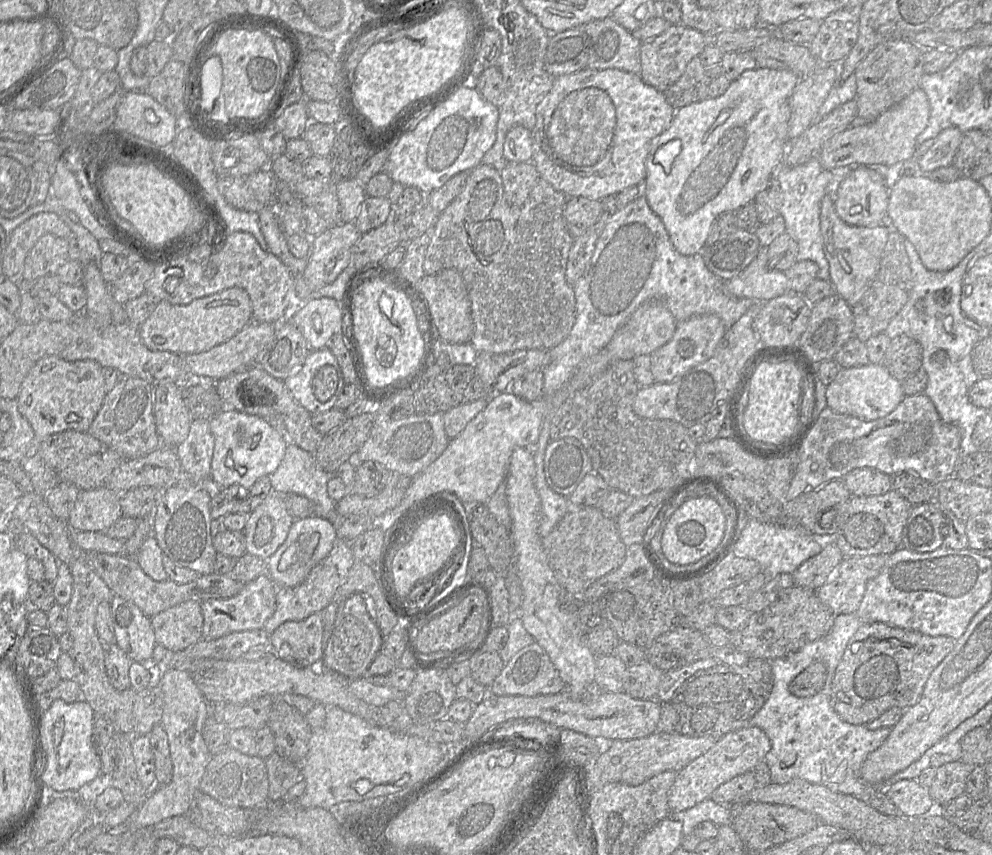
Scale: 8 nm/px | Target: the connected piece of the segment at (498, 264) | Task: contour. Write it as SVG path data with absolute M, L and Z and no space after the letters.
M481 163L467 172L462 190L439 214L430 231L424 272L434 275L444 269L454 269L462 276L471 301L474 325L470 343L477 352L549 350L569 335L576 321L576 299L573 287L566 280L568 256L574 241L563 216L568 198L540 178L522 206L511 206L505 199L500 170Z

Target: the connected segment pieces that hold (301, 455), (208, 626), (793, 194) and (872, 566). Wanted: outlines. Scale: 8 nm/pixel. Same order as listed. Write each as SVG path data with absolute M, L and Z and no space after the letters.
M288 442L282 462L269 477L274 493L297 494L306 497L313 504L313 515L325 518L337 527L341 517L336 512L336 502L327 493L327 483L333 475L317 465L313 454L301 449L293 442Z
M267 573L259 575L244 585L235 596L228 599L208 599L201 603L203 614L203 638L218 639L235 632L263 628L266 621L276 609L276 593L278 586Z
M819 158L795 167L782 163L776 171L782 191L780 215L784 218L786 232L798 244L797 260L811 260L819 267L818 277L829 279L829 262L823 248L823 238L820 228L821 201L826 194L834 196L834 177L831 170L822 167Z
M888 556L845 557L832 577L815 590L817 596L836 615L856 613L867 583L880 574Z

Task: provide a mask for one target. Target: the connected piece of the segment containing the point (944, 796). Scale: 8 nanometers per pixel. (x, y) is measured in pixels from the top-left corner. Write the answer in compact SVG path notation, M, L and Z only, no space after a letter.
M962 761L946 763L936 771L929 793L937 807L945 807L966 793L966 782L975 766Z

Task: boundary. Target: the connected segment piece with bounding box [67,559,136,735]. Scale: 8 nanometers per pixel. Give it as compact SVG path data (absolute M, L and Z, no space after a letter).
M84 559L71 563L70 570L73 576L73 593L67 605L68 632L73 636L74 643L67 653L75 662L74 679L82 689L83 699L90 704L96 714L109 717L116 727L116 733L132 735L135 733L133 706L136 691L132 688L118 691L109 681L105 668L106 646L100 640L95 625L98 605L102 602L111 602L114 594Z

